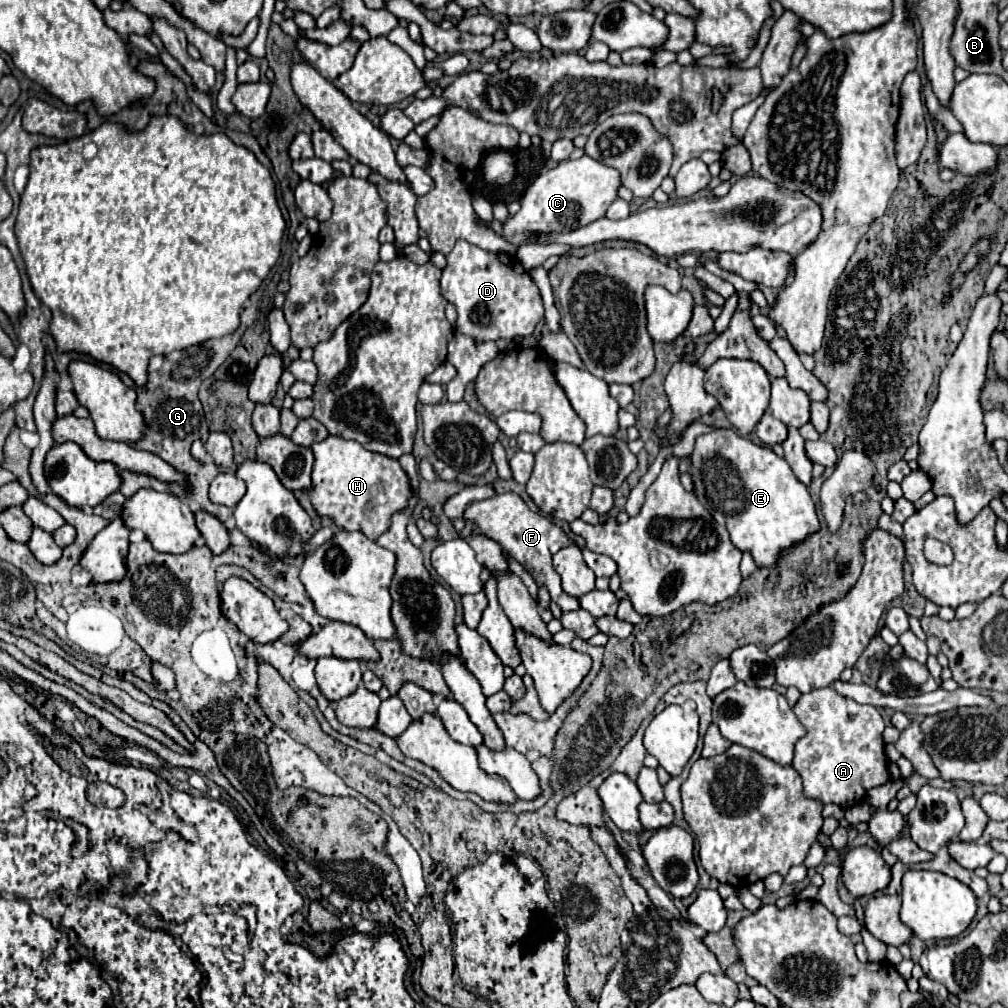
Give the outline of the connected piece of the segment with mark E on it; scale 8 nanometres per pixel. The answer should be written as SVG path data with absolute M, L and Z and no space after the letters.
M717 428L697 438L695 450L691 454L691 478L695 482L697 500L713 514L717 524L729 530L731 542L739 550L751 552L759 568L777 566L785 550L805 542L811 534L819 532L821 528L815 502L809 496L809 488L795 478L789 464L783 458L779 458L771 448L757 446L749 438L739 436L735 430Z

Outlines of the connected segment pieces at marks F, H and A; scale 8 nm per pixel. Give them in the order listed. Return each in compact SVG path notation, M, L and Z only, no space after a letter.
M507 492L507 494L501 494L501 496L493 496L489 500L471 504L467 508L467 512L465 512L465 520L473 520L481 528L481 532L485 536L489 536L491 540L501 544L503 552L507 552L517 562L521 562L529 572L533 572L537 584L545 584L547 586L547 590L551 594L551 600L557 602L561 612L571 612L571 610L579 608L579 600L575 600L573 596L569 596L569 594L565 594L561 590L561 578L557 578L557 572L553 570L553 564L551 564L553 554L557 550L573 544L573 542L549 518L545 518L543 514L531 512L527 508L527 504L517 494Z
M327 436L323 442L313 444L311 450L315 454L315 464L309 498L319 516L329 516L339 528L359 530L367 538L377 540L389 530L393 514L407 510L413 488L399 460L369 452L359 442L341 436Z
M827 686L803 694L793 710L807 728L807 736L797 742L793 758L793 768L803 778L807 798L851 808L865 800L869 788L889 782L885 744L881 738L885 724L877 708L857 704L851 698L837 694L833 686Z

